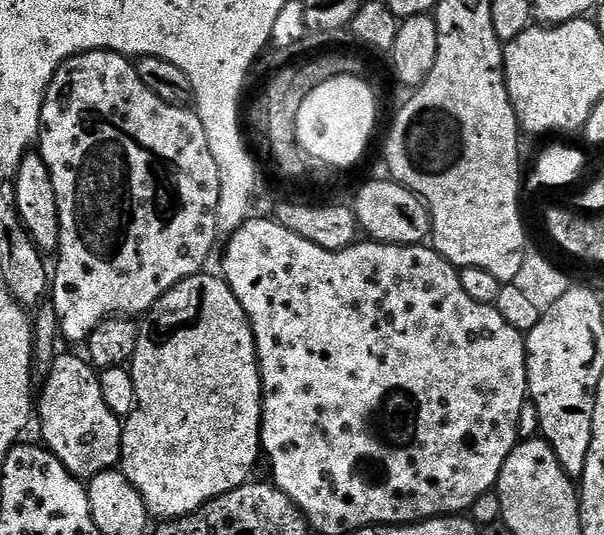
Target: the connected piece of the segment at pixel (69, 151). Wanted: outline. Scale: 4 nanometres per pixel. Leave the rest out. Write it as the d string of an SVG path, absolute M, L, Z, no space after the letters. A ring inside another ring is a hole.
M84 51L75 57L65 60L65 64L55 73L55 77L51 81L51 85L45 94L45 100L41 106L41 133L39 136L39 153L43 157L43 161L47 165L47 169L51 173L51 185L55 185L55 201L59 205L59 245L55 252L57 258L57 271L51 275L51 298L55 305L55 317L59 321L59 335L62 340L65 339L69 343L84 344L88 340L89 335L100 325L105 319L114 317L141 317L150 311L159 301L159 297L163 297L163 293L167 293L175 285L179 285L179 281L183 281L187 277L198 274L202 270L201 267L209 259L209 254L213 251L213 246L217 243L219 232L217 229L217 210L219 209L219 201L221 200L221 182L219 181L219 165L215 165L215 157L211 157L211 145L207 145L207 129L203 125L203 121L196 113L196 110L189 105L178 105L176 103L168 103L162 97L156 96L140 80L139 73L135 66L134 60L128 55L120 55L114 51Z

